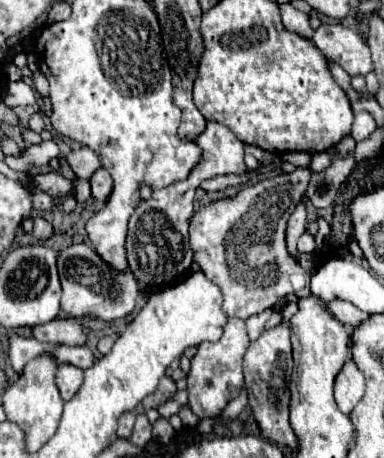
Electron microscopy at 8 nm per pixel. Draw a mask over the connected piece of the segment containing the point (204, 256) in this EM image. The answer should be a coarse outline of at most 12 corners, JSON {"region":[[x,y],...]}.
{"region":[[310,167],[204,205],[190,249],[248,319],[310,275],[288,255],[288,217]]}

